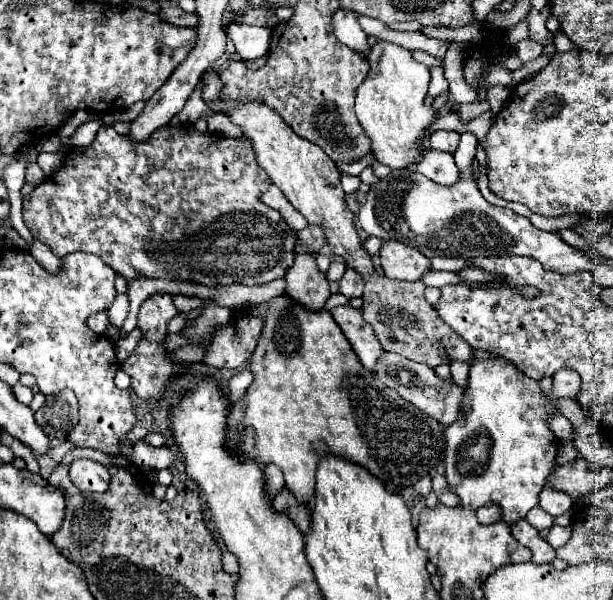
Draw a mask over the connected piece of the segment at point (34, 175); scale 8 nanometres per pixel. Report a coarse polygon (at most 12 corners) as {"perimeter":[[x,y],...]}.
{"perimeter":[[36,162],[26,164],[26,182],[46,178]]}

